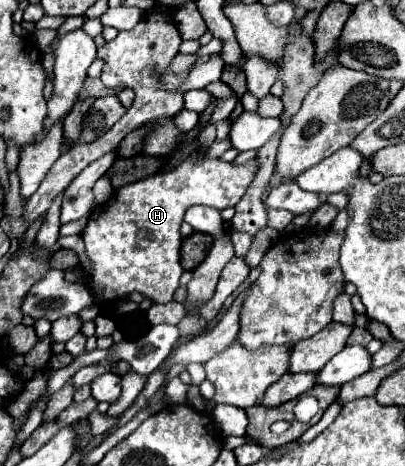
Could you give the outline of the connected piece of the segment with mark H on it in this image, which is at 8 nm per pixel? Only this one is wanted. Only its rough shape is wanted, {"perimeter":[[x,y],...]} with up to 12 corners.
{"perimeter":[[193,152],[115,190],[83,230],[89,290],[171,302],[181,224],[259,170]]}

